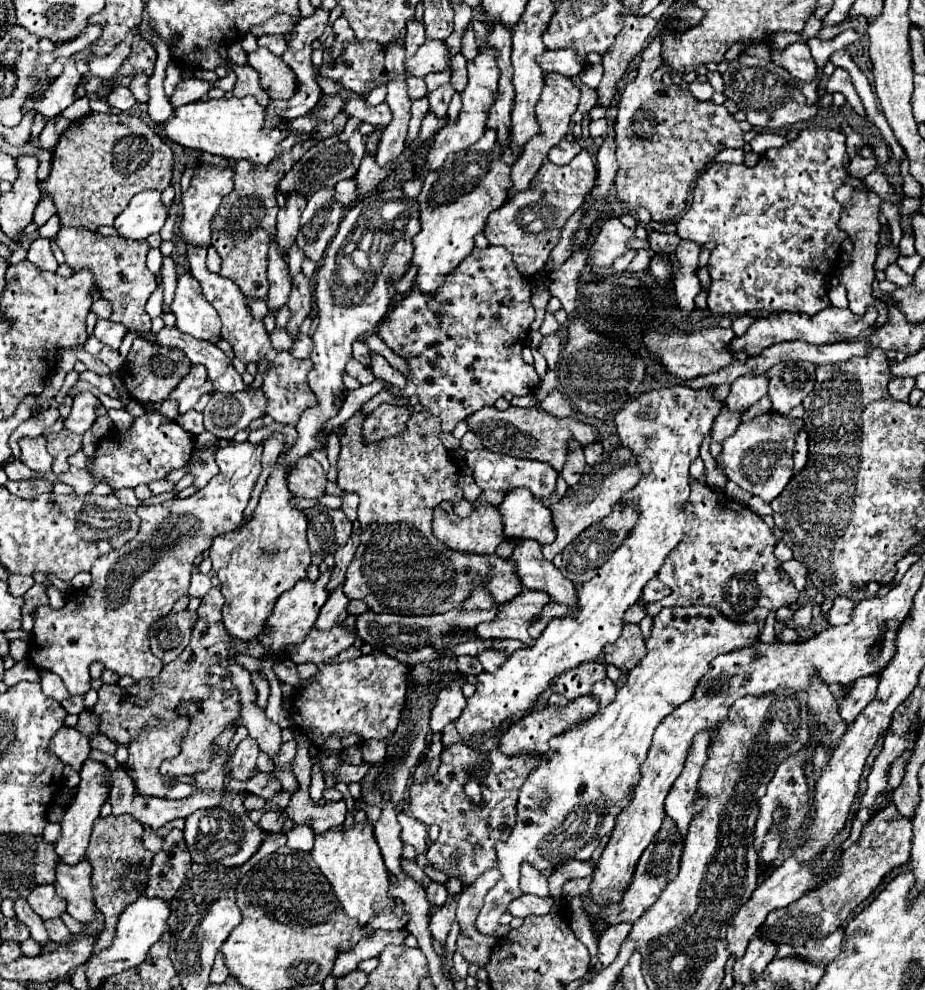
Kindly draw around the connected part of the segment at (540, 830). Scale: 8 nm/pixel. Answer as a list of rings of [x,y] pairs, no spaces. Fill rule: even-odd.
[[[714,606],[662,608],[660,614],[654,616],[654,620],[652,620],[652,634],[650,634],[650,638],[646,640],[646,656],[644,656],[644,658],[628,672],[628,682],[618,690],[618,698],[616,698],[614,702],[610,702],[604,710],[596,712],[594,716],[584,718],[584,720],[578,722],[576,726],[568,728],[564,734],[554,736],[554,738],[548,742],[548,744],[550,744],[550,750],[548,750],[546,754],[542,754],[538,766],[532,770],[530,778],[528,778],[526,784],[520,788],[520,798],[518,798],[518,820],[516,820],[516,826],[514,826],[514,830],[512,830],[508,842],[498,844],[498,870],[502,872],[502,880],[486,894],[484,906],[482,906],[482,912],[480,912],[478,928],[480,928],[482,934],[490,934],[490,936],[492,936],[494,930],[498,928],[498,924],[500,924],[500,922],[498,922],[500,916],[506,912],[506,906],[508,906],[514,898],[518,898],[518,896],[522,894],[520,888],[518,888],[518,874],[520,874],[520,864],[522,864],[524,860],[528,860],[528,862],[534,864],[534,866],[544,865],[544,868],[540,868],[540,870],[554,870],[556,864],[570,862],[570,860],[574,860],[574,858],[576,858],[576,860],[582,860],[582,858],[590,858],[590,856],[592,856],[594,848],[600,844],[600,838],[602,838],[604,834],[610,834],[612,828],[616,826],[616,816],[630,804],[630,792],[636,788],[636,784],[638,784],[638,780],[640,780],[640,766],[642,766],[642,762],[644,762],[644,758],[646,758],[646,752],[648,752],[648,748],[650,748],[650,744],[652,744],[652,734],[654,734],[656,726],[658,726],[672,710],[676,710],[680,704],[684,704],[684,702],[688,702],[688,700],[692,698],[692,694],[694,694],[694,690],[696,690],[700,678],[708,672],[708,664],[710,664],[716,656],[720,656],[720,654],[730,654],[730,652],[744,650],[744,648],[754,648],[758,642],[760,642],[760,626],[758,626],[756,622],[742,622],[742,624],[740,624],[740,622],[728,620],[728,618],[726,618],[718,608],[714,608]]]

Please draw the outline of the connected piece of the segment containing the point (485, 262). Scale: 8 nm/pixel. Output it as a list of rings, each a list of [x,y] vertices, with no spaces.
[[[488,246],[484,250],[474,248],[454,272],[446,274],[444,284],[434,294],[412,288],[376,328],[382,342],[396,356],[408,362],[410,378],[416,384],[420,404],[426,412],[442,420],[442,432],[452,432],[454,426],[468,414],[480,410],[482,406],[492,406],[506,394],[526,396],[538,388],[540,380],[534,366],[528,366],[522,360],[524,340],[536,318],[530,304],[530,292],[530,282],[518,274],[508,250],[502,246]]]

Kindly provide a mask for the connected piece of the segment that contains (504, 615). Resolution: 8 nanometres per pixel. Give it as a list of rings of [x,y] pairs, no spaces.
[[[524,588],[516,598],[498,606],[496,618],[492,622],[478,624],[474,634],[482,640],[516,638],[526,646],[534,646],[534,638],[528,634],[528,626],[540,618],[542,608],[548,602],[548,594]]]

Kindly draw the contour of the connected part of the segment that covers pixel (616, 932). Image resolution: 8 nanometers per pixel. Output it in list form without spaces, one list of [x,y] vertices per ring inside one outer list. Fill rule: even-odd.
[[[614,924],[614,926],[610,926],[610,930],[606,934],[602,934],[602,938],[598,940],[598,964],[594,966],[594,972],[600,972],[602,968],[606,968],[608,964],[612,964],[616,960],[620,944],[628,936],[630,928],[632,928],[630,924],[624,924],[624,926]]]

